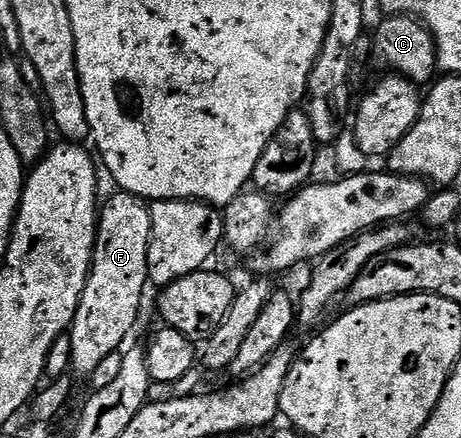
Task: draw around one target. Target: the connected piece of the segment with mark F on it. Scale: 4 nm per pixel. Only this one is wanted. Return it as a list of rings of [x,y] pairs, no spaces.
[[[114,191],[110,198],[101,202],[98,211],[98,232],[94,234],[94,258],[90,260],[90,274],[82,292],[80,303],[76,307],[74,321],[68,330],[71,347],[70,368],[82,379],[89,378],[96,367],[107,355],[119,352],[127,344],[126,336],[134,329],[138,321],[138,312],[142,309],[142,296],[148,286],[148,247],[150,246],[150,232],[152,219],[150,205],[131,193]]]

